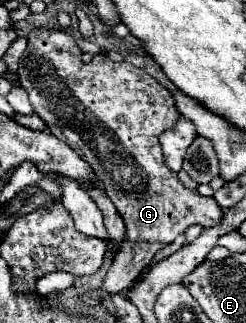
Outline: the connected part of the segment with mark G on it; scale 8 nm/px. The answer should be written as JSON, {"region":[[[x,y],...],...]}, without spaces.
{"region":[[[39,28],[33,30],[27,38],[27,50],[19,60],[19,80],[21,88],[29,94],[29,100],[35,108],[35,114],[47,124],[49,132],[61,142],[69,144],[81,160],[85,160],[101,182],[105,194],[113,200],[117,212],[125,222],[125,238],[119,248],[119,254],[113,258],[113,266],[109,268],[103,284],[91,294],[81,294],[79,300],[83,306],[99,306],[105,298],[113,294],[125,294],[131,284],[141,276],[141,272],[151,264],[153,256],[171,244],[179,234],[183,234],[189,226],[201,224],[203,228],[211,228],[221,220],[223,210],[213,198],[201,196],[197,190],[189,190],[181,184],[177,174],[165,166],[159,134],[179,120],[179,112],[173,104],[173,96],[167,88],[155,82],[145,70],[129,64],[129,62],[111,62],[105,54],[97,54],[91,62],[81,60],[81,50],[73,36],[61,30]]]}

